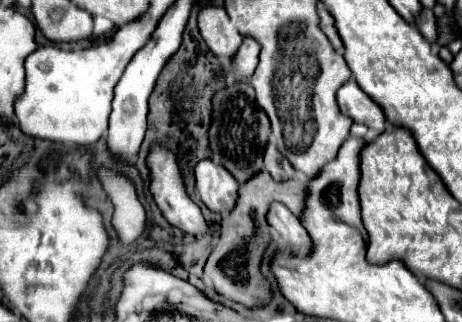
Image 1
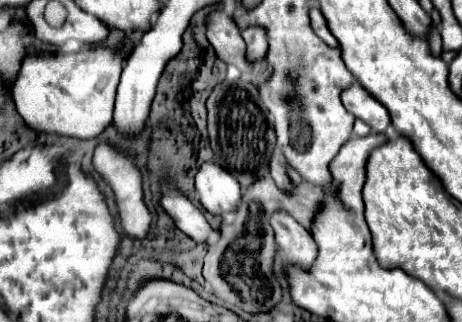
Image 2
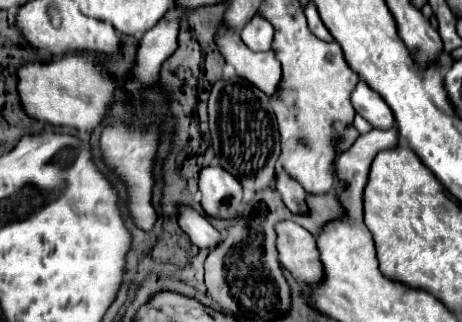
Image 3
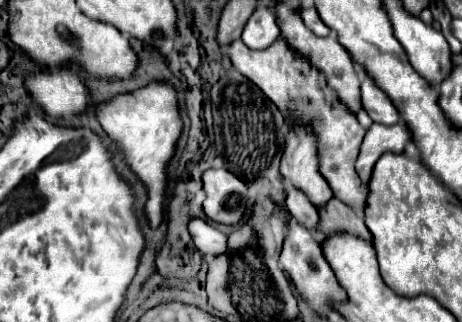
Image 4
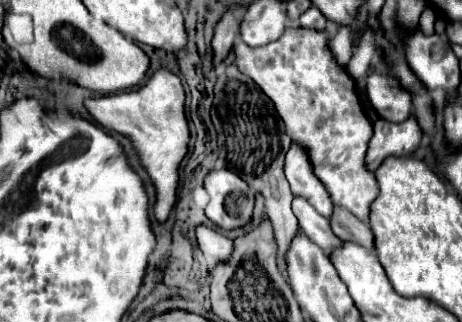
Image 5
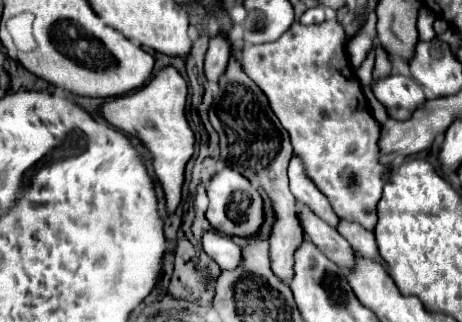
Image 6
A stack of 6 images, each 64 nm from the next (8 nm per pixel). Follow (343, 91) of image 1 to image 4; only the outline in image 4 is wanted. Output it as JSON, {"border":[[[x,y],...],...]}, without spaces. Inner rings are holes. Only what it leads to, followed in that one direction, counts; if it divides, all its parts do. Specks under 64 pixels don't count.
{"border":[[[370,76],[362,78],[360,90],[362,90],[362,106],[366,108],[366,112],[370,114],[374,122],[380,122],[380,124],[400,122],[398,108],[394,106],[390,96],[384,94],[384,90],[380,90],[380,86]]]}

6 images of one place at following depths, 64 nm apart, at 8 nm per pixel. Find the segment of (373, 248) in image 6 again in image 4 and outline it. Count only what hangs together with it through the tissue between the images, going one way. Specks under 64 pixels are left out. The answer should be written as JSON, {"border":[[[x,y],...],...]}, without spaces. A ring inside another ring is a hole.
{"border":[[[332,198],[322,210],[320,210],[320,230],[324,230],[324,234],[334,236],[340,232],[348,232],[354,234],[362,240],[372,240],[372,234],[368,232],[364,220],[344,202]]]}

